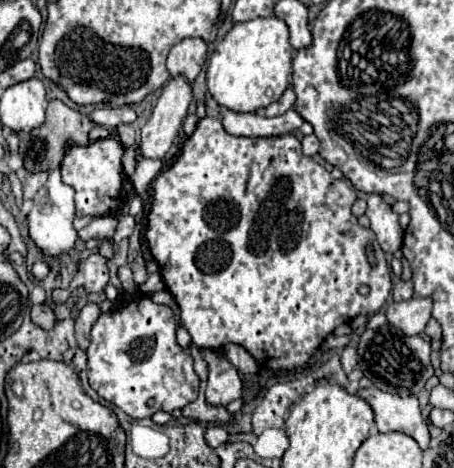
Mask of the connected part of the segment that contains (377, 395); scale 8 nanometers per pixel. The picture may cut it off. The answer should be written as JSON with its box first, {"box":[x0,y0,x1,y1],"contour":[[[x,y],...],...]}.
{"box":[357,387,431,449],"contour":[[[375,387],[359,389],[357,395],[371,405],[375,413],[375,427],[381,433],[387,433],[387,431],[405,433],[413,437],[421,449],[427,449],[431,437],[429,437],[427,425],[423,423],[417,397],[391,395]]]}

